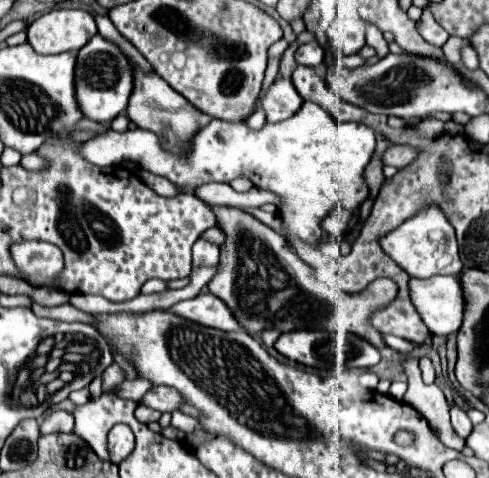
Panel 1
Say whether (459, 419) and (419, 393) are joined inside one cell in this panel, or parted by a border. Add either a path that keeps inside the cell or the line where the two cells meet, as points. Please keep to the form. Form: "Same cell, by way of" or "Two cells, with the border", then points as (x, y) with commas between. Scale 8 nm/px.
Two cells, with the border (450, 406), (450, 421), (453, 425), (454, 431), (462, 439), (466, 439)

